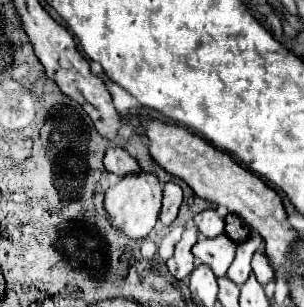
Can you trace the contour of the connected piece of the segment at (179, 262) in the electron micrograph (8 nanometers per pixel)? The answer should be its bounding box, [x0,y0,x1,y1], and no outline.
[167,227,199,279]

